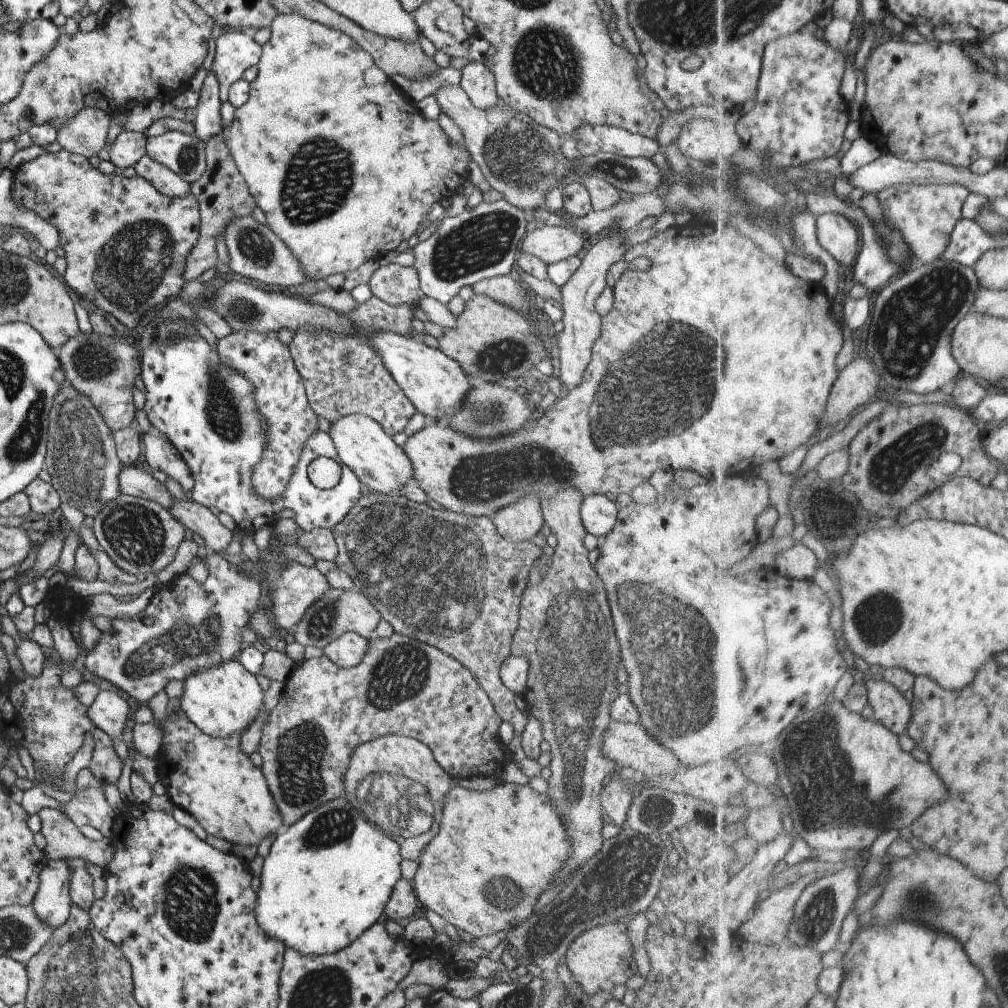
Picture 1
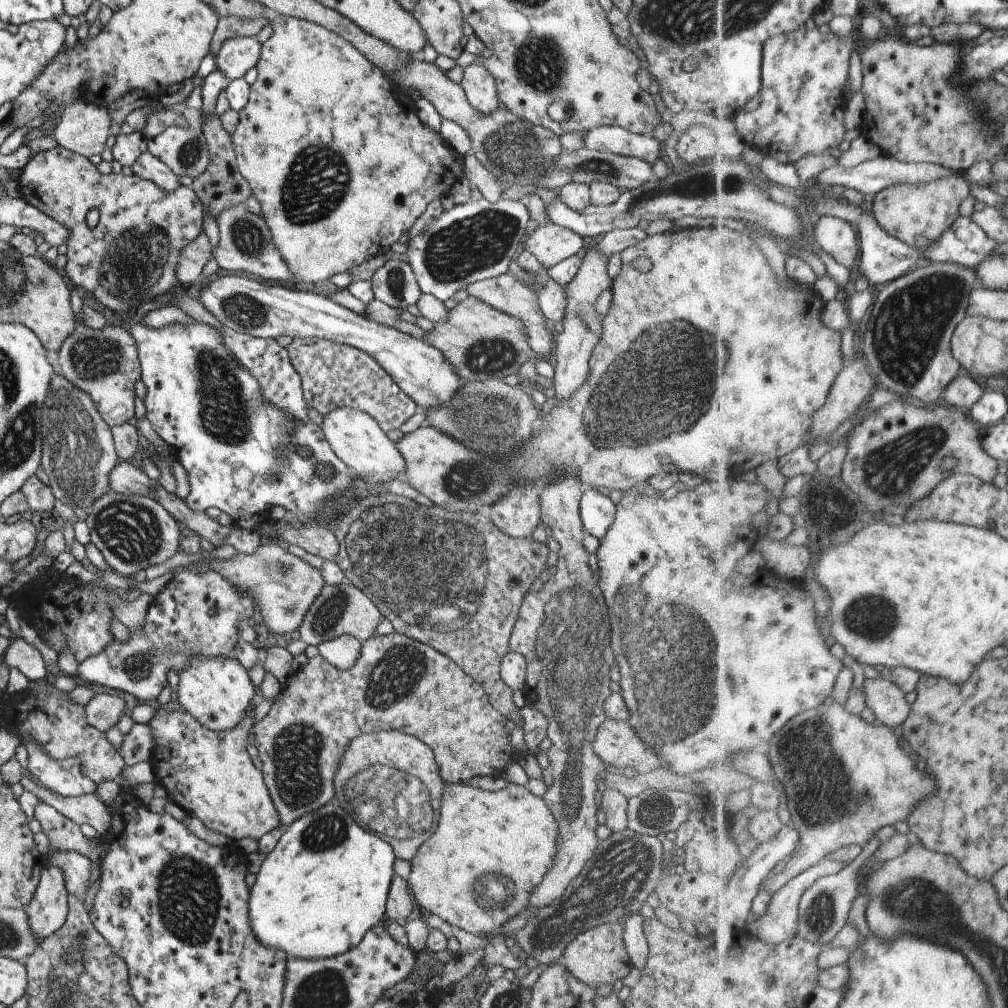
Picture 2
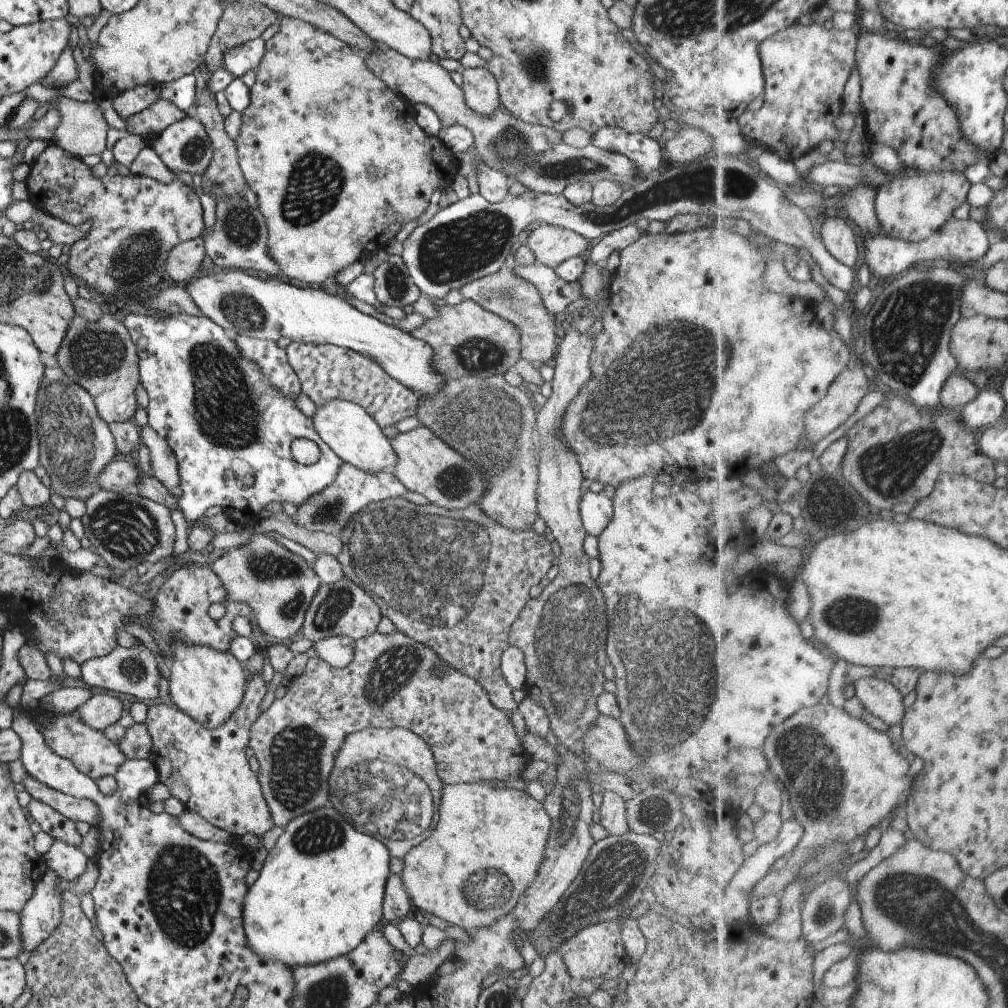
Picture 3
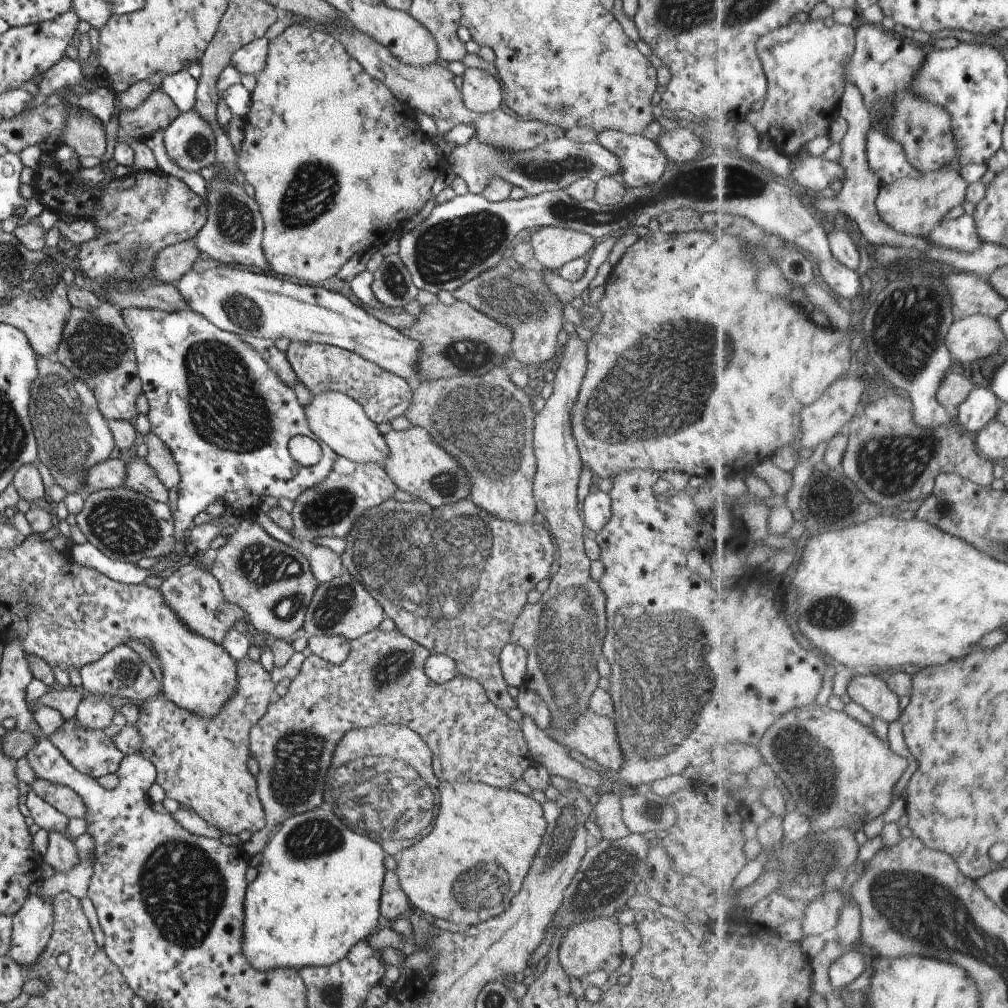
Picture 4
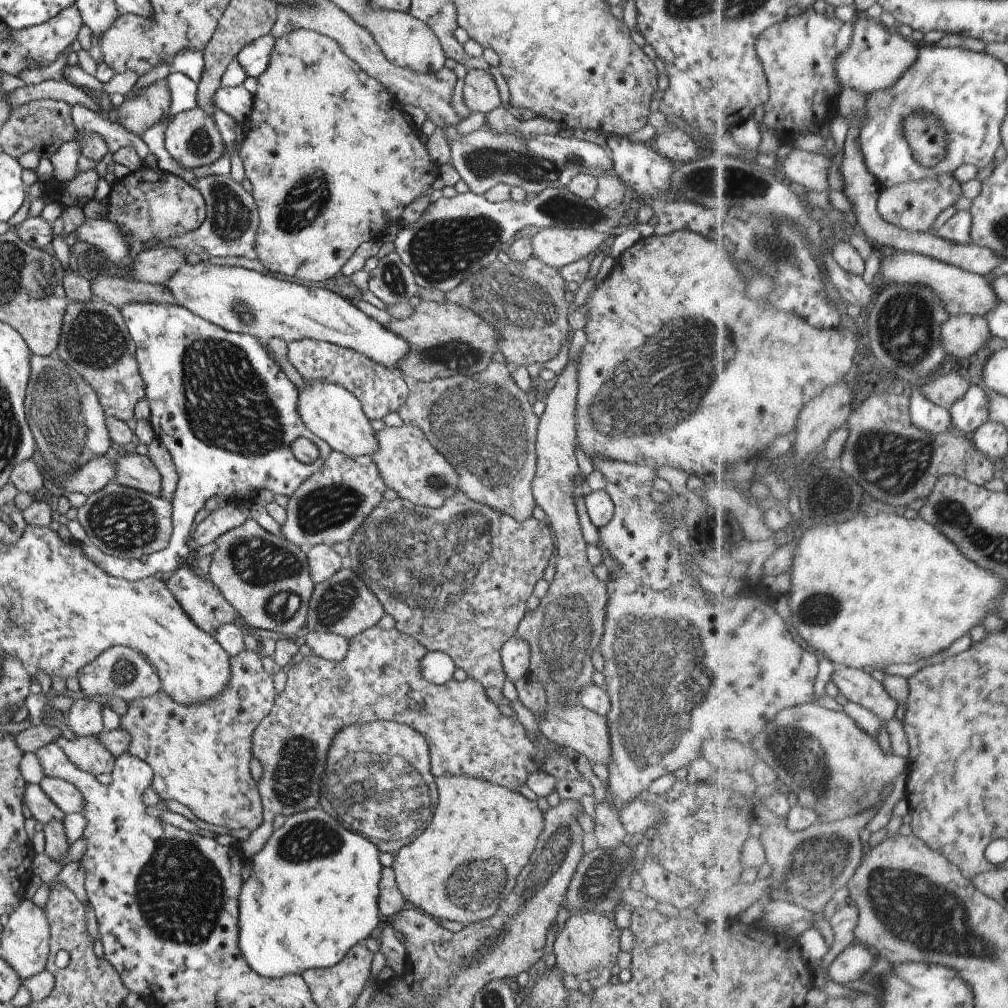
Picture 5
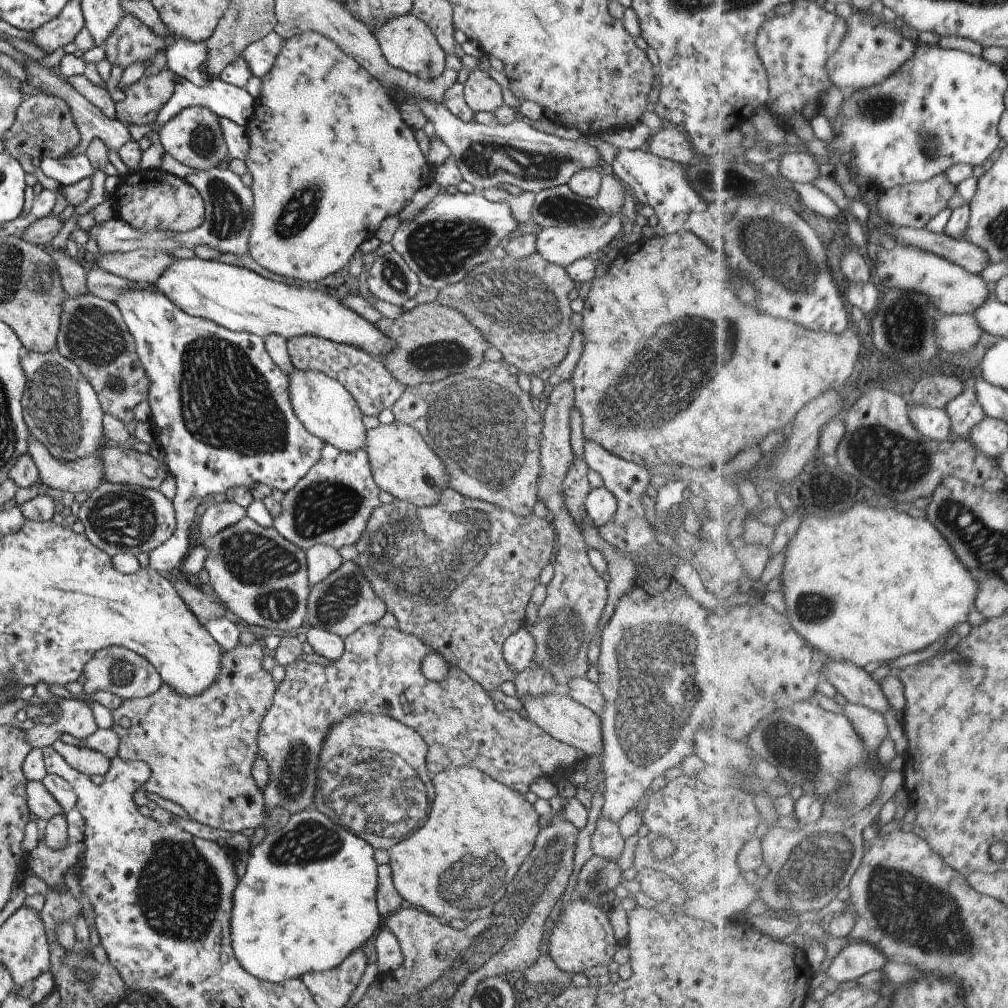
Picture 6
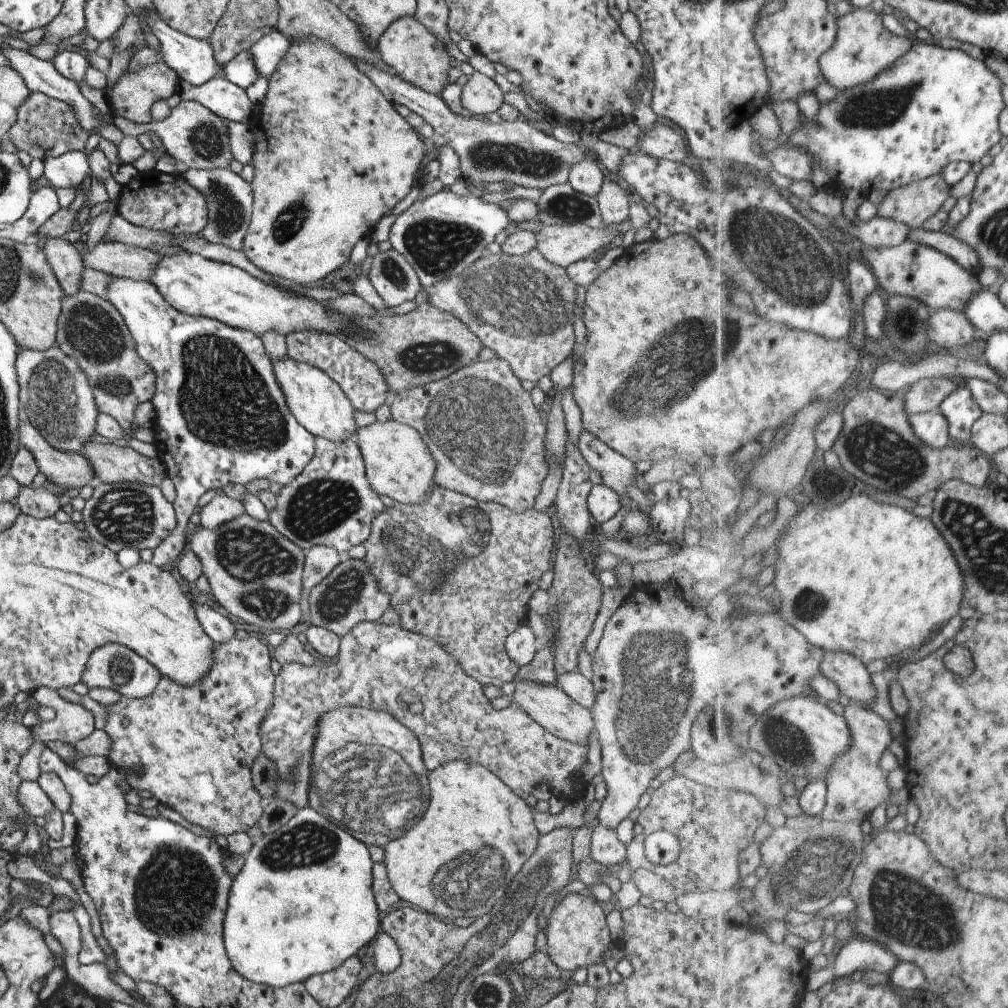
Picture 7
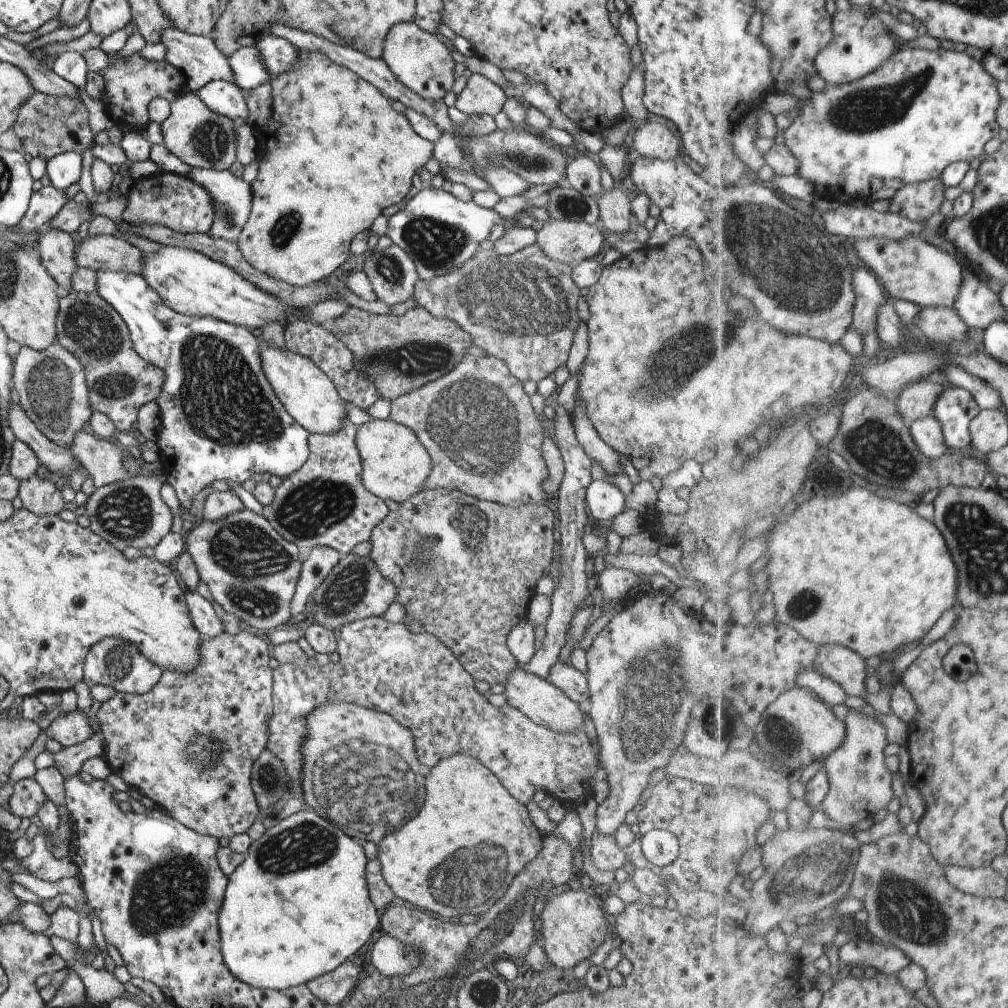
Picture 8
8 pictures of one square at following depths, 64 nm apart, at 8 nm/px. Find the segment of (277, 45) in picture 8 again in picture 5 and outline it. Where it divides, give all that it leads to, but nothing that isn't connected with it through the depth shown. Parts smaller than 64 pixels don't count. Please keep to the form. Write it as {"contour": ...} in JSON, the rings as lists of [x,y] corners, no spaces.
{"contour":[[[269,34],[253,40],[237,52],[235,60],[239,62],[241,68],[257,78],[267,68],[271,48],[273,48],[273,40],[273,36]]]}

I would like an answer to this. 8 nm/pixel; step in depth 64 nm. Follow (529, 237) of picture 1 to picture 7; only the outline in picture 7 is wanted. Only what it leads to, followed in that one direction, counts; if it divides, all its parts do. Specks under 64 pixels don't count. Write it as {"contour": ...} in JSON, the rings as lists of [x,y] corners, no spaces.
{"contour":[[[584,224],[543,226],[535,233],[536,249],[554,265],[565,267],[586,259],[618,234],[619,226],[591,228]]]}

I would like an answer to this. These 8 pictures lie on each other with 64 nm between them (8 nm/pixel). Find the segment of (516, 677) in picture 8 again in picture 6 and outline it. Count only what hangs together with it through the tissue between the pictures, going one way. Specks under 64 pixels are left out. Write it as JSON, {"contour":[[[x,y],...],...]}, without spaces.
{"contour":[[[559,690],[555,693],[545,694],[541,698],[537,696],[529,696],[525,694],[520,700],[527,712],[527,719],[529,719],[537,728],[540,728],[552,736],[555,740],[581,750],[583,754],[588,757],[592,755],[601,756],[601,720],[596,713],[591,712],[585,706],[581,706],[575,702],[564,690]]]}

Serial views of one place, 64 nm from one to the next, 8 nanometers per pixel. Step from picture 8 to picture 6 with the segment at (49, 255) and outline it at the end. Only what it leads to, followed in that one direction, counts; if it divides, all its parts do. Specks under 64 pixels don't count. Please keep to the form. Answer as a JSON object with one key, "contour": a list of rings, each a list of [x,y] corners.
{"contour":[[[52,250],[51,260],[57,266],[59,272],[60,283],[64,294],[69,298],[77,298],[77,296],[85,296],[87,288],[85,288],[86,272],[73,260],[71,256],[67,256],[64,252]]]}

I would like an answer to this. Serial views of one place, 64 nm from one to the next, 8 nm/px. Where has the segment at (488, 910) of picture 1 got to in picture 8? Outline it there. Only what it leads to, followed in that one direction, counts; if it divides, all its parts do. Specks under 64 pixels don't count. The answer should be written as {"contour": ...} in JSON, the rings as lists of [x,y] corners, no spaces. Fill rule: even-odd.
{"contour":[[[453,754],[453,756],[439,760],[433,768],[427,768],[420,763],[417,773],[423,774],[424,776],[424,786],[422,792],[424,793],[423,804],[419,814],[416,814],[413,818],[407,819],[407,822],[403,823],[403,826],[399,827],[399,830],[392,830],[383,836],[377,844],[377,860],[381,864],[381,876],[385,880],[385,884],[391,888],[394,896],[417,906],[417,908],[423,908],[423,910],[429,910],[443,918],[455,918],[459,917],[462,914],[472,914],[472,915],[481,915],[484,914],[487,909],[497,902],[501,896],[503,896],[504,890],[507,890],[508,883],[515,878],[516,874],[519,874],[521,870],[527,865],[541,850],[541,840],[542,835],[539,834],[539,831],[533,822],[529,818],[529,812],[525,808],[524,804],[515,800],[503,788],[499,780],[491,774],[490,770],[487,770],[482,764],[479,764],[477,760],[471,758],[470,756],[464,754]],[[461,846],[467,846],[467,850],[463,850],[463,854],[455,854],[457,848]]]}

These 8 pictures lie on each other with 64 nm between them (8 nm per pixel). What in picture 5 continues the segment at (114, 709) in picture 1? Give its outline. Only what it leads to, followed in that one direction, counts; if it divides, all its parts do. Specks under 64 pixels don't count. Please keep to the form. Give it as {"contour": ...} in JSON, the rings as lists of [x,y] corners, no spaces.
{"contour":[[[88,697],[76,699],[69,714],[63,720],[69,732],[73,732],[75,736],[91,736],[101,733],[103,728],[101,710],[104,706]]]}

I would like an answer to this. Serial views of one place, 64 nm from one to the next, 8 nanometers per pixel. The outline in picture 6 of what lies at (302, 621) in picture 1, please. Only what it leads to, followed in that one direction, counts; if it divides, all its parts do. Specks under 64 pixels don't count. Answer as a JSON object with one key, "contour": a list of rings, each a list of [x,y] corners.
{"contour":[[[342,561],[337,570],[312,585],[307,595],[306,618],[309,626],[335,633],[342,639],[353,634],[361,626],[377,624],[385,611],[385,604],[375,596],[353,561]]]}

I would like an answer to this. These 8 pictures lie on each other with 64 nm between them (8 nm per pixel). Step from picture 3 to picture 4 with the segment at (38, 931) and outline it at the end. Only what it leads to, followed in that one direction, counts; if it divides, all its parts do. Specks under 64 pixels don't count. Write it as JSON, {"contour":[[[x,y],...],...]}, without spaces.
{"contour":[[[29,894],[11,916],[11,942],[7,956],[24,972],[43,952],[53,926],[53,910],[47,896]]]}

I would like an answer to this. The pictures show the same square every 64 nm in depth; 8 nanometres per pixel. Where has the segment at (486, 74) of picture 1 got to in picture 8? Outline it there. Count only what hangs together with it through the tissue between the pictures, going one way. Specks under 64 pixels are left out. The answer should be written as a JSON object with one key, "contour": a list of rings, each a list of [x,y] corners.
{"contour":[[[471,73],[457,95],[454,107],[469,116],[476,114],[493,117],[501,111],[505,99],[505,94],[498,85],[483,75]]]}

